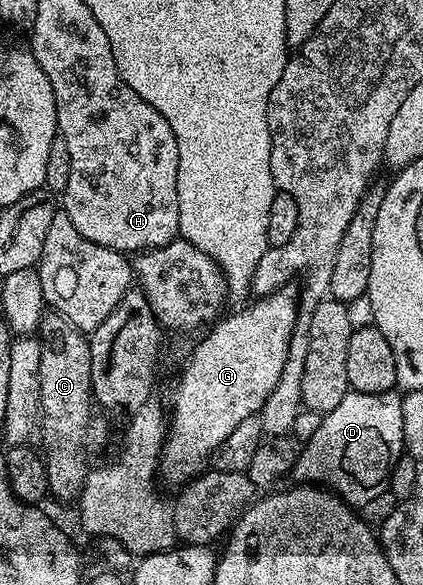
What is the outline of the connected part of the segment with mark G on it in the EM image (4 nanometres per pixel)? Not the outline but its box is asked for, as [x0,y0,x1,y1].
[158,286,300,482]

